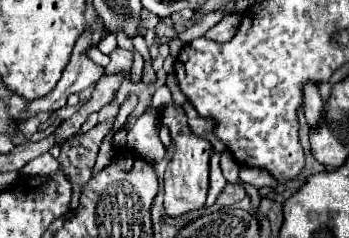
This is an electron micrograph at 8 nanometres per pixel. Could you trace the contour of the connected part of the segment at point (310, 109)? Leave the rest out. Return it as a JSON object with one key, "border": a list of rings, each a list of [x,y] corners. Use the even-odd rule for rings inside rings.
{"border":[[[308,82],[308,84],[304,84],[304,88],[302,88],[302,110],[304,110],[304,114],[306,114],[306,122],[308,122],[308,126],[316,126],[318,124],[318,120],[320,120],[320,114],[322,114],[322,106],[324,106],[324,102],[322,102],[322,98],[320,98],[320,94],[318,94],[318,88],[316,88],[316,84],[312,84],[312,82]]]}

